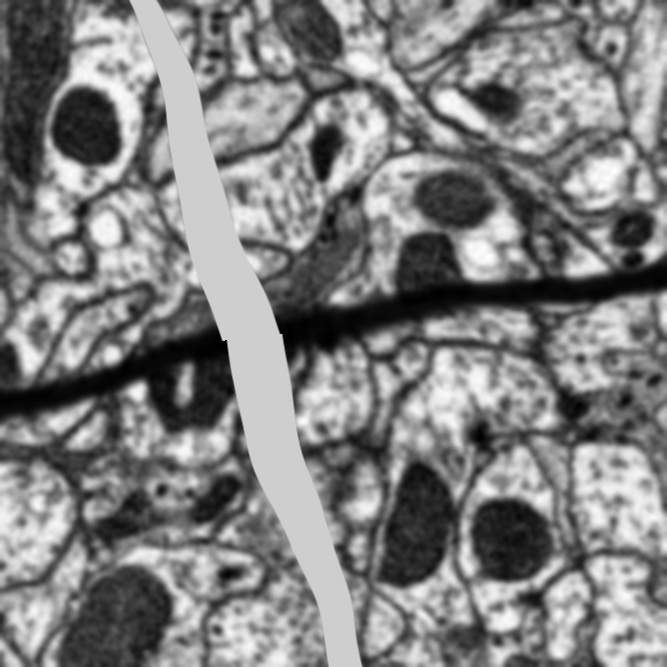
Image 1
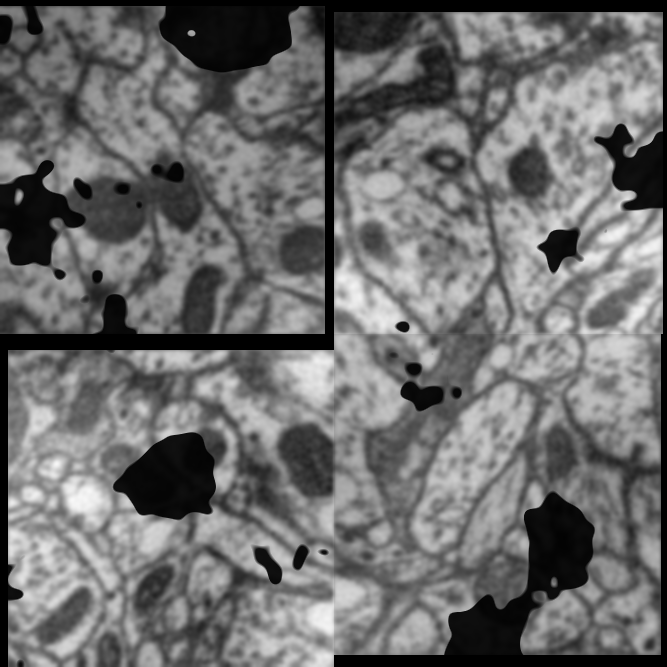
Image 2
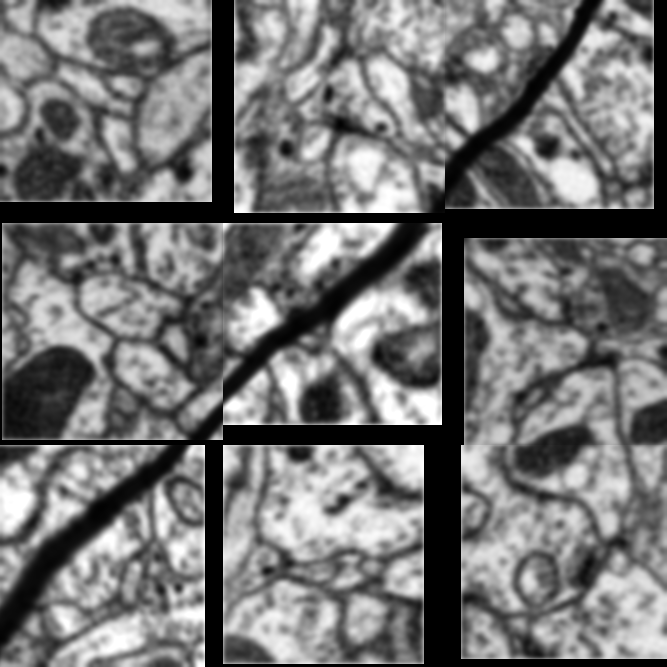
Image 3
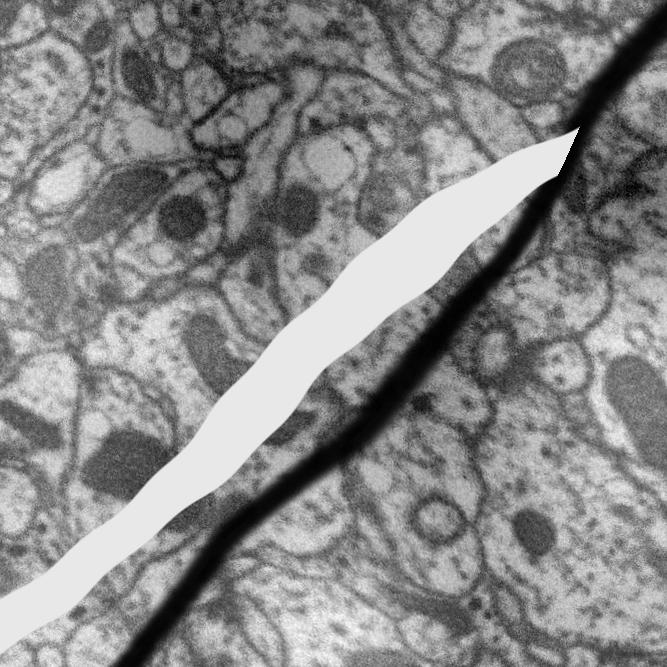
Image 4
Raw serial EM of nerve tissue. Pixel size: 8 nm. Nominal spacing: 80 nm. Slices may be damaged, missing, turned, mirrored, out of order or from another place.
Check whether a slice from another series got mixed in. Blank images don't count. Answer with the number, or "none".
none

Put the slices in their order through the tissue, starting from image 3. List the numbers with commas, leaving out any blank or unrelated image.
3, 4, 2, 1

